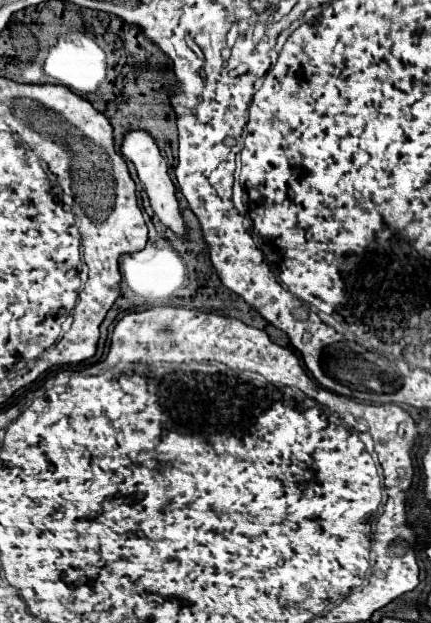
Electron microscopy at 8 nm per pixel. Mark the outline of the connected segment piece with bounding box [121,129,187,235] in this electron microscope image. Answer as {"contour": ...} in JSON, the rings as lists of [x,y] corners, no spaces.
{"contour":[[[127,131],[125,137],[123,137],[123,143],[121,143],[121,155],[125,159],[129,159],[135,169],[137,169],[137,175],[145,187],[145,193],[151,201],[151,207],[155,211],[155,215],[161,219],[163,225],[171,227],[177,235],[185,235],[187,233],[187,227],[185,227],[185,221],[181,217],[181,211],[179,211],[179,205],[177,205],[177,197],[175,197],[175,187],[173,187],[173,181],[167,173],[167,163],[165,159],[161,157],[159,153],[159,147],[157,147],[157,141],[153,139],[151,133],[147,131]]]}

